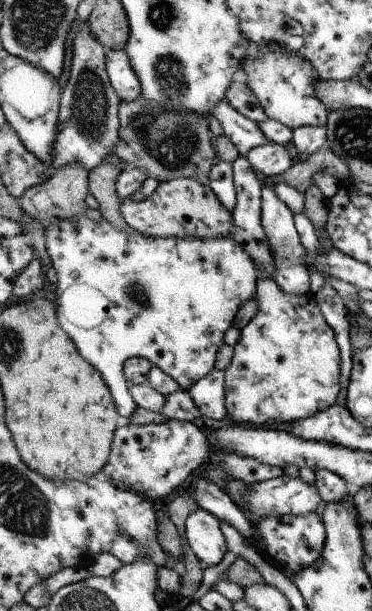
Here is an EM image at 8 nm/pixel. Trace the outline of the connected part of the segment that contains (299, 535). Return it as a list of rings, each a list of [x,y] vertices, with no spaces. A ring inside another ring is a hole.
[[[243,511],[245,517],[253,523],[261,541],[256,544],[257,553],[273,567],[276,567],[289,581],[292,573],[297,574],[304,568],[311,568],[322,557],[326,547],[326,524],[318,511],[305,515],[287,514],[282,516],[261,516],[254,518]]]

